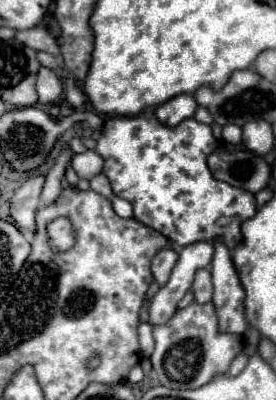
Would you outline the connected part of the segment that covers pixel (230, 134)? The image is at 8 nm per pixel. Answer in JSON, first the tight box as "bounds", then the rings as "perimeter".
{"bounds":[223,125,241,145],"perimeter":[[[225,125],[223,127],[223,139],[231,145],[241,145],[241,127],[239,125]]]}

